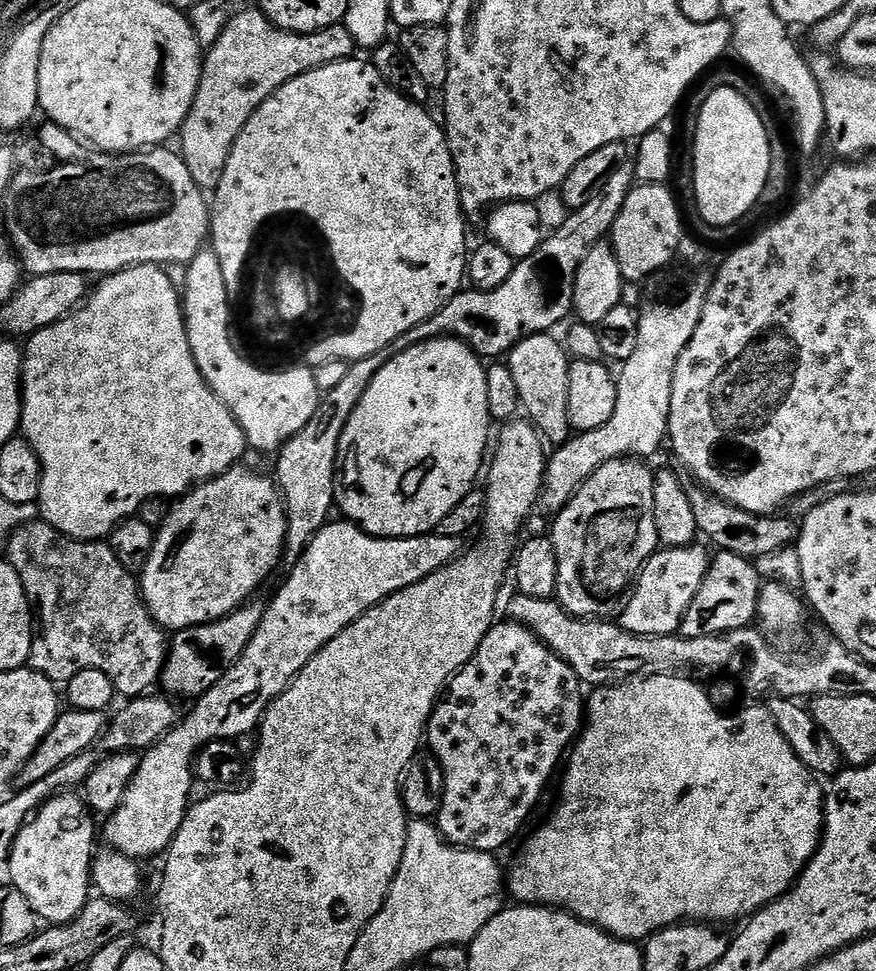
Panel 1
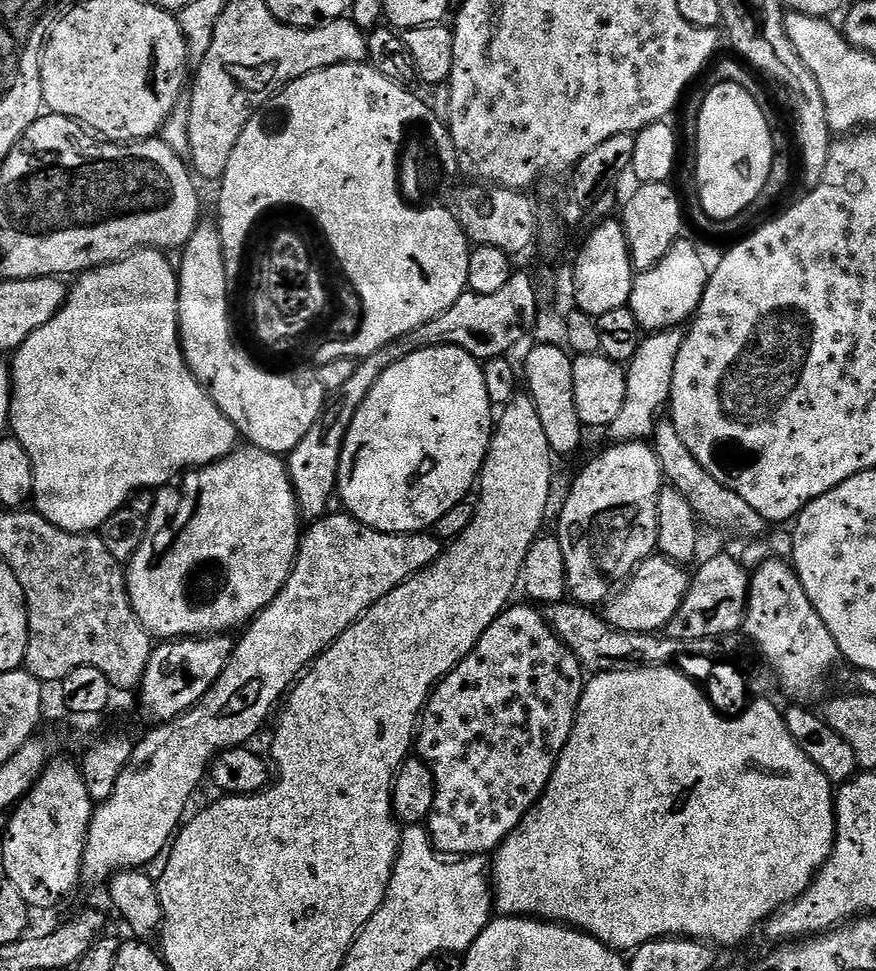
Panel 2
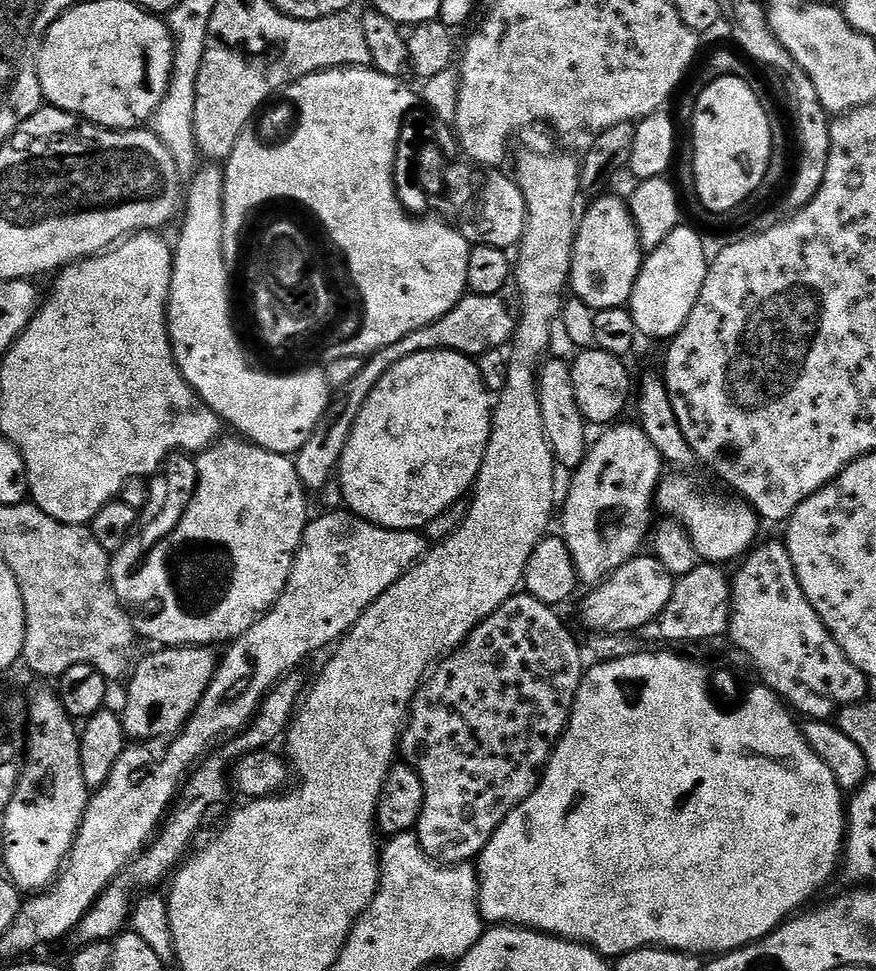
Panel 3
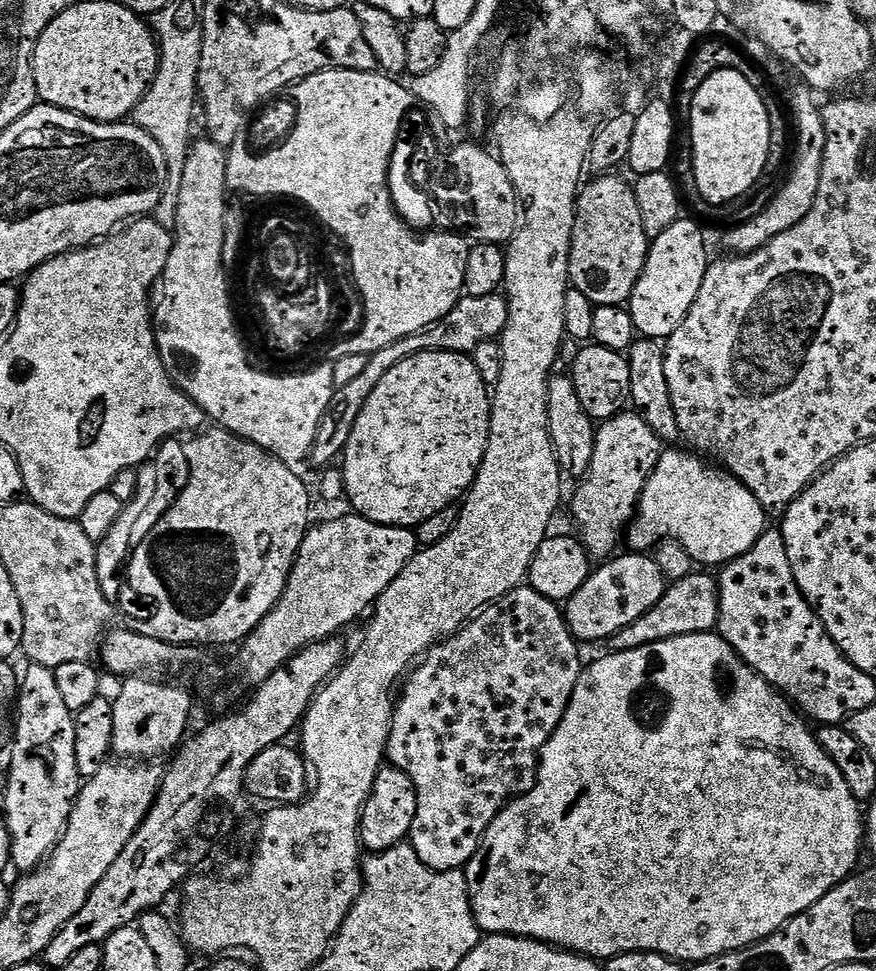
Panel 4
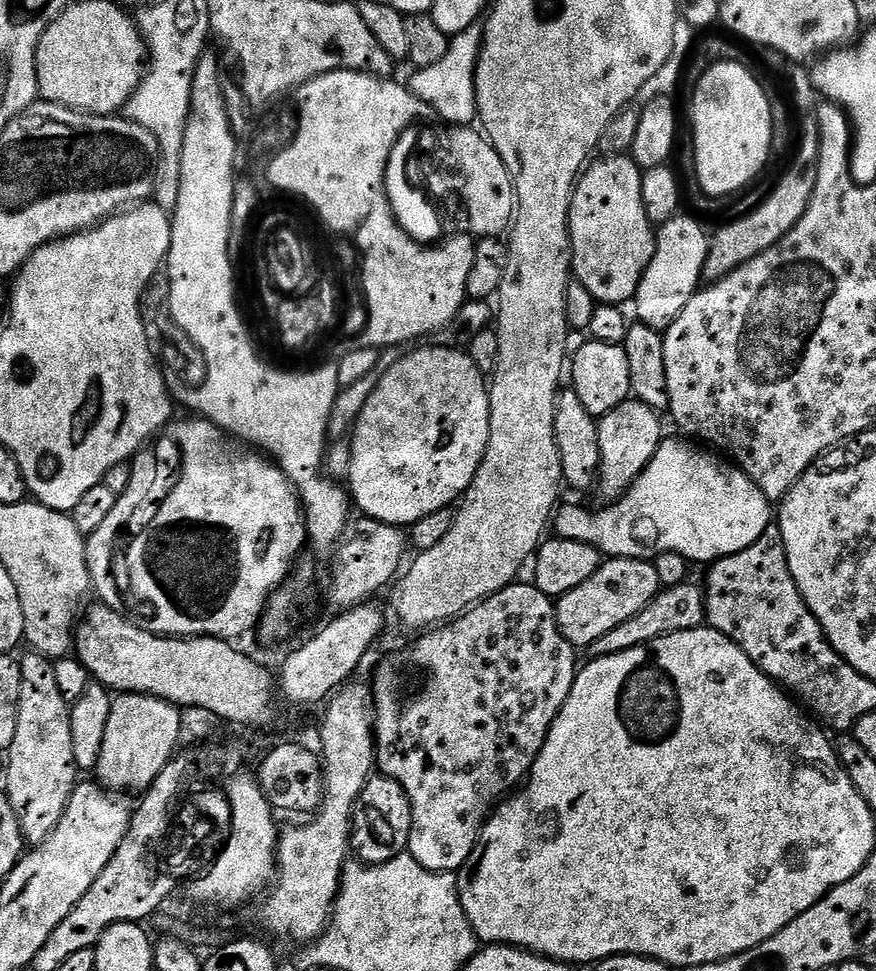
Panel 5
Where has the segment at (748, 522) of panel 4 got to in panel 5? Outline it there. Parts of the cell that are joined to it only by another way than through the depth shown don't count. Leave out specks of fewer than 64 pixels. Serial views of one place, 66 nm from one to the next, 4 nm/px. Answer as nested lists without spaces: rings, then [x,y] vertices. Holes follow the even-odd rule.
[[[665,439],[660,445],[660,449],[654,454],[654,458],[650,458],[650,462],[642,470],[642,474],[638,474],[638,478],[631,484],[620,497],[619,500],[609,503],[608,508],[604,508],[601,512],[591,512],[588,508],[579,508],[576,504],[568,504],[565,506],[557,507],[554,513],[554,532],[555,535],[562,540],[573,540],[574,542],[582,542],[583,544],[589,544],[594,546],[608,558],[615,558],[617,560],[650,560],[655,561],[658,554],[666,554],[667,552],[673,552],[674,554],[682,554],[689,560],[689,562],[695,562],[696,560],[703,566],[711,565],[713,562],[722,559],[724,556],[733,556],[738,554],[742,550],[746,550],[754,542],[758,542],[771,527],[774,510],[771,501],[768,501],[766,494],[762,494],[762,490],[756,485],[751,478],[746,475],[741,468],[736,467],[735,463],[727,462],[728,464],[719,464],[712,456],[707,456],[704,452],[699,452],[692,443],[687,439],[684,440],[668,440]]]

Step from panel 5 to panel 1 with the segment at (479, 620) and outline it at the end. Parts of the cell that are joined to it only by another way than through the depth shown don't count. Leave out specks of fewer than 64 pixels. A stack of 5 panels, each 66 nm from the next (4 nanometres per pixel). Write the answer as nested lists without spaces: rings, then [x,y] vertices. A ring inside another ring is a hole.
[[[493,623],[486,638],[482,638],[482,646],[478,646],[474,658],[470,658],[467,666],[449,680],[446,691],[436,701],[436,709],[432,711],[432,716],[428,720],[426,733],[427,747],[432,747],[431,755],[438,758],[444,771],[444,797],[440,811],[434,817],[436,827],[439,828],[441,836],[456,848],[472,848],[475,852],[491,852],[493,854],[499,853],[499,848],[506,847],[511,842],[512,836],[519,834],[520,827],[527,822],[532,807],[539,802],[540,795],[543,794],[544,787],[548,784],[548,779],[556,772],[556,767],[558,767],[558,772],[570,745],[577,739],[586,719],[586,692],[583,692],[585,689],[582,687],[582,681],[576,677],[576,671],[565,660],[558,658],[558,654],[554,654],[554,650],[546,647],[525,624],[500,623]]]

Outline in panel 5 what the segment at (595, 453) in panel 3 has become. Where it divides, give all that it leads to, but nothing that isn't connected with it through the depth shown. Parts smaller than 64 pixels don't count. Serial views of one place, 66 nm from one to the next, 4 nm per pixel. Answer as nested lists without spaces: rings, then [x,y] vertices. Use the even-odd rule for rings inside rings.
[[[629,398],[598,420],[598,446],[600,447],[600,474],[598,489],[605,501],[615,502],[627,492],[629,486],[642,474],[642,470],[660,449],[661,413],[655,412],[641,400]]]

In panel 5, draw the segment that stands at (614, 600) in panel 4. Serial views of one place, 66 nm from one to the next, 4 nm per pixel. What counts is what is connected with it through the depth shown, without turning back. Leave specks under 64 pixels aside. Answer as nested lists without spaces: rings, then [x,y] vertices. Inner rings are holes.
[[[608,558],[593,576],[582,582],[582,586],[574,586],[574,590],[558,597],[555,601],[556,621],[573,648],[586,650],[598,642],[602,634],[610,634],[614,626],[620,626],[626,618],[634,618],[634,614],[646,610],[661,590],[658,570],[653,561]]]

